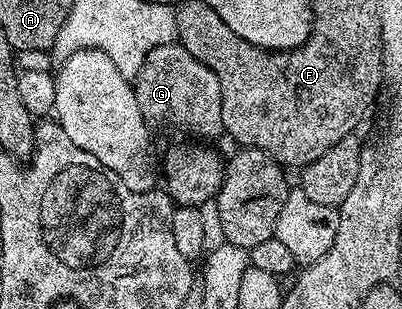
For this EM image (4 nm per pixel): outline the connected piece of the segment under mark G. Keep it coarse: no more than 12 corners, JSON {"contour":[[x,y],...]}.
{"contour":[[174,41],[133,83],[154,132],[222,138],[219,77]]}

